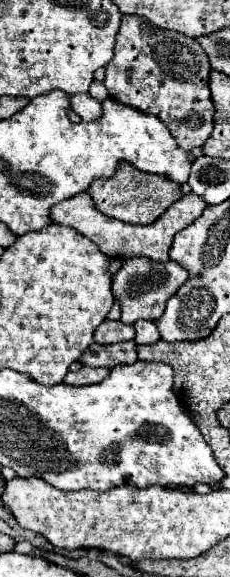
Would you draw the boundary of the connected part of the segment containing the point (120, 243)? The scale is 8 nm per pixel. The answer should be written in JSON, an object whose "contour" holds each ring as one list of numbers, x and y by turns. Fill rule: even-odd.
{"contour":[[78,193,76,197,64,199,52,207,52,223,68,225,68,227,76,229,78,233,82,233,84,237,94,241,102,253,106,253,108,257,114,257,114,259,148,257,154,261,168,261,168,253,170,253,170,245,172,245,174,235,180,229,184,229,186,225,190,225,194,219,198,219,202,215,202,211,206,209,206,205,208,203,202,197,196,197,196,193,186,193,180,201,176,201,164,213,164,217,160,217,152,225,128,225,128,223,122,223,118,219,110,219,110,217,102,215,94,207,88,193]]}

